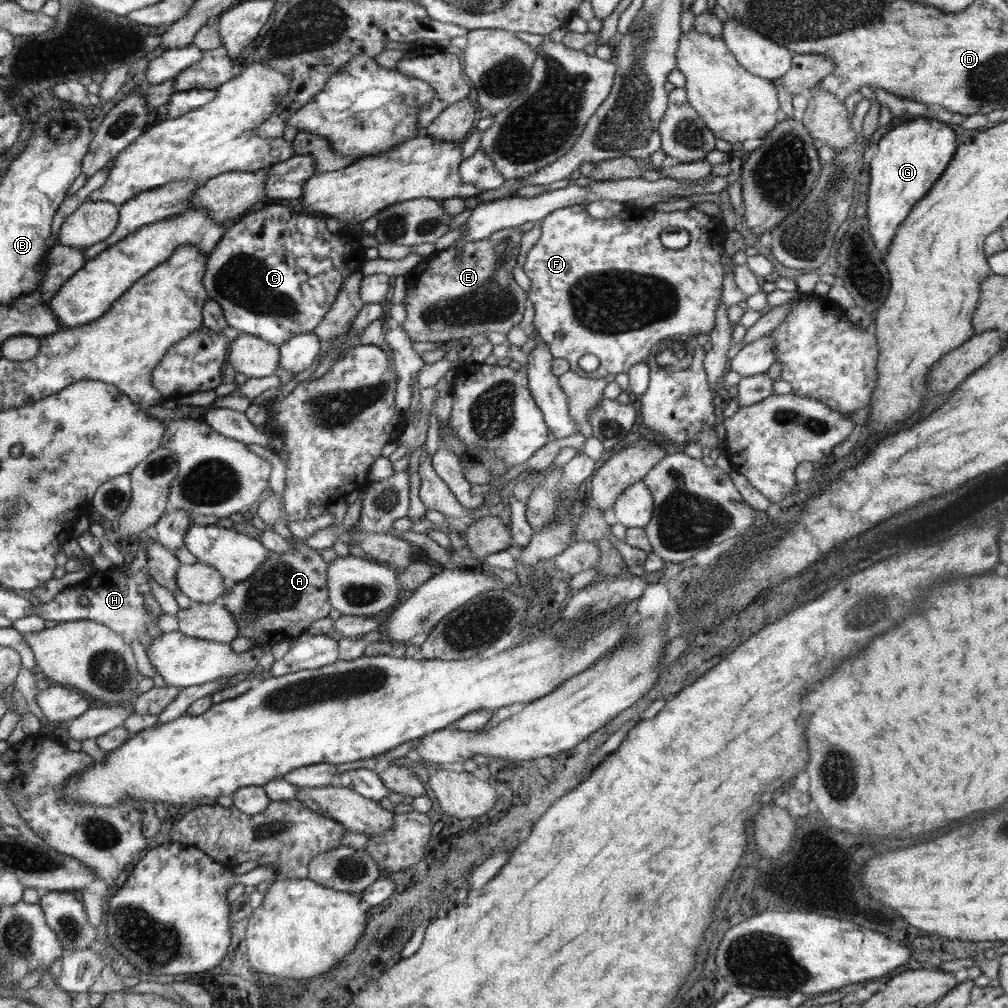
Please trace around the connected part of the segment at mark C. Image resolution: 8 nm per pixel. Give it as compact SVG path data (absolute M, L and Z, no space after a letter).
M271 202L270 205L266 204L265 207L262 205L258 212L248 212L246 216L244 215L240 218L238 224L234 224L232 228L226 230L222 241L216 246L213 253L208 256L207 274L205 274L204 284L207 288L209 298L218 302L222 307L224 319L230 327L236 329L239 333L255 335L257 338L263 339L266 342L280 346L294 336L313 333L316 327L320 326L320 323L323 322L323 319L330 312L331 306L338 300L338 294L341 292L344 282L351 274L356 274L356 271L360 271L364 260L366 258L364 258L364 246L362 246L362 242L360 240L348 240L342 232L332 234L326 228L326 218L323 216L294 212L290 206Z

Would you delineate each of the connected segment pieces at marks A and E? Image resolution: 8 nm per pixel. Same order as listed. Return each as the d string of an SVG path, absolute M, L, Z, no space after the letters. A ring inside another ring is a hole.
M288 539L288 541L293 546L291 551L281 553L270 551L268 558L251 577L248 577L246 581L231 583L226 590L226 595L221 599L223 605L234 615L235 622L238 622L239 636L252 638L252 642L258 646L292 640L306 632L313 622L333 614L330 592L327 589L329 580L327 559L323 558L319 550L310 548L300 539Z
M520 228L500 230L489 238L470 242L461 251L449 247L436 251L421 261L404 275L407 293L403 305L406 310L406 320L400 326L408 339L413 342L443 342L445 347L455 341L465 343L477 334L497 332L508 334L517 327L527 312L529 300L526 290L513 277L512 270L517 263L524 233Z

